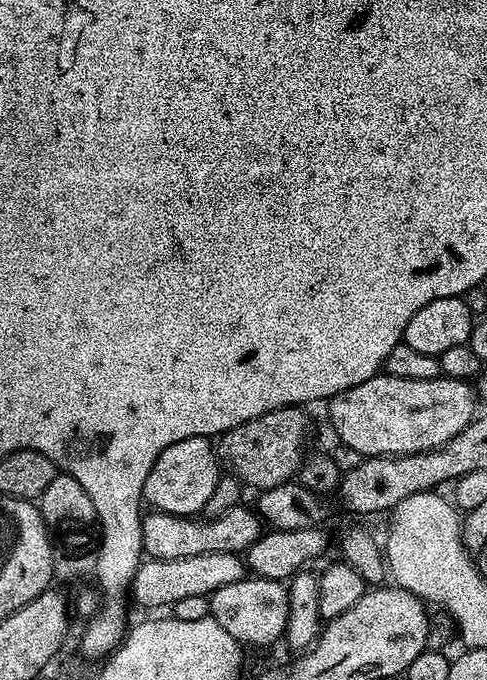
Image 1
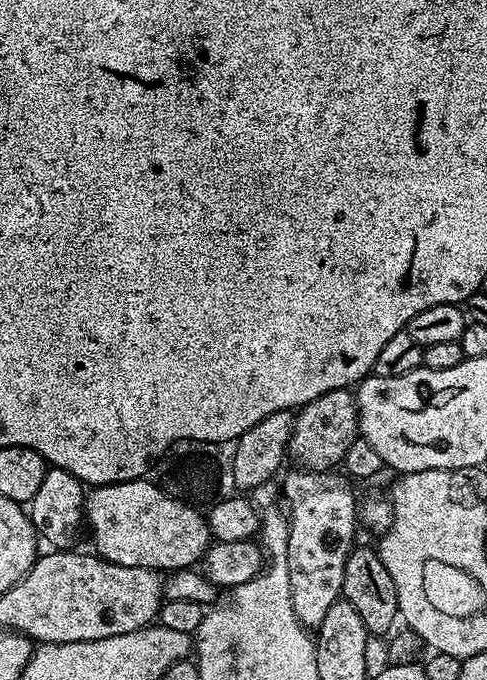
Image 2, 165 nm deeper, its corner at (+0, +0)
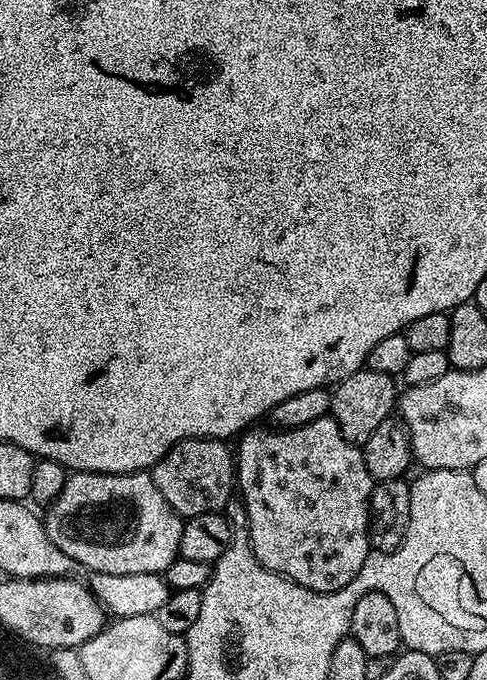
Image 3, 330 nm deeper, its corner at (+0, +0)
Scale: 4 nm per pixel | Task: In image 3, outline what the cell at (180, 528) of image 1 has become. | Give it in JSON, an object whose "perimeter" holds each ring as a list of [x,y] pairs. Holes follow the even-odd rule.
{"perimeter":[[[147,471],[127,472],[126,474],[102,474],[101,472],[72,472],[68,477],[66,486],[62,486],[62,494],[54,498],[52,503],[47,505],[43,513],[44,529],[46,534],[50,534],[50,542],[62,550],[70,558],[74,558],[81,569],[88,568],[89,573],[101,572],[102,574],[154,574],[163,573],[174,562],[180,554],[180,535],[184,529],[184,520],[175,510],[162,498],[158,486],[154,486],[151,475]]]}

